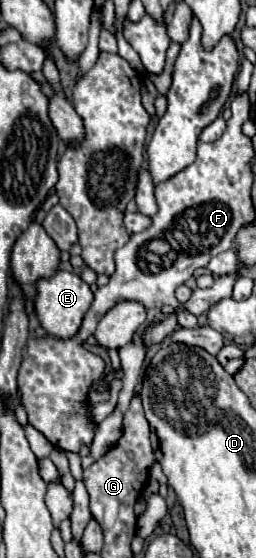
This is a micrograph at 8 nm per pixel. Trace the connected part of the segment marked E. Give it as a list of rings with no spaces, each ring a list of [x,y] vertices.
[[[57,271],[49,279],[39,279],[35,287],[37,287],[37,295],[33,303],[35,303],[35,313],[41,327],[53,337],[61,337],[61,339],[73,337],[81,327],[81,319],[89,309],[89,303],[93,301],[93,293],[89,285],[83,283],[81,277],[71,271]]]

